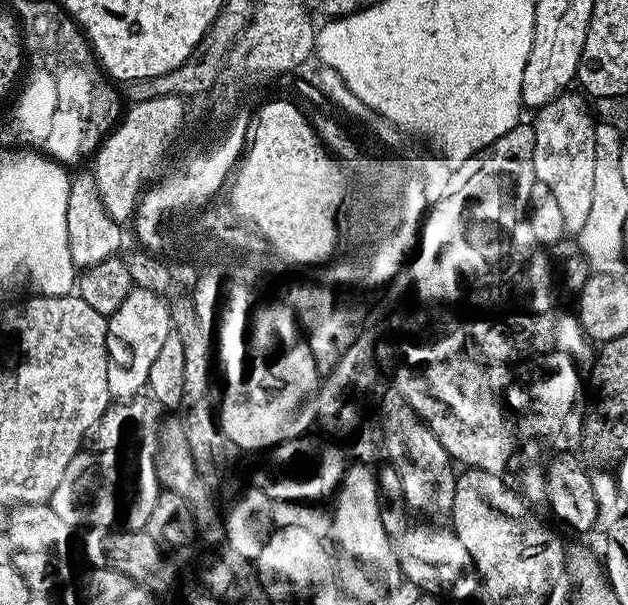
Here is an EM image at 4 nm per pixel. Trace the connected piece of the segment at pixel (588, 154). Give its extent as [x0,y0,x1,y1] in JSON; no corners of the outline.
[532,90,596,234]

